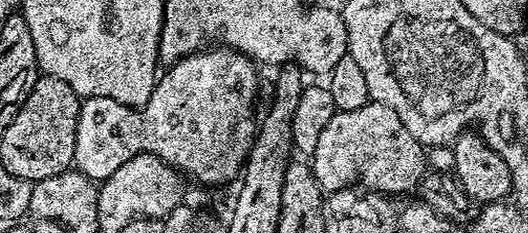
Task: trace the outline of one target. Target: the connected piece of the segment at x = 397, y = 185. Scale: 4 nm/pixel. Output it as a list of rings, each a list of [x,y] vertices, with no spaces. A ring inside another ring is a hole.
[[[371,100],[366,107],[358,107],[358,111],[335,113],[318,138],[310,164],[324,191],[346,189],[361,181],[365,190],[376,195],[408,193],[424,179],[426,149],[406,131],[406,123],[398,119],[398,111]]]

